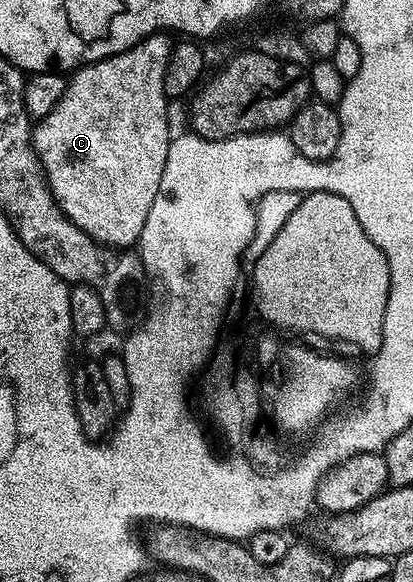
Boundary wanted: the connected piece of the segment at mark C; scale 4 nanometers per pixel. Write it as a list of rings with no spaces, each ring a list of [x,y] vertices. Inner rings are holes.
[[[165,32],[151,33],[128,51],[120,51],[116,55],[100,59],[92,65],[83,65],[73,70],[66,86],[64,99],[33,126],[34,149],[38,152],[42,169],[46,172],[46,180],[50,183],[50,190],[54,193],[54,198],[58,200],[58,206],[65,211],[67,219],[73,225],[80,227],[80,231],[87,233],[91,239],[103,247],[126,251],[137,246],[140,231],[144,231],[144,219],[148,219],[148,207],[152,207],[152,199],[156,199],[156,191],[160,191],[160,179],[164,175],[164,163],[168,163],[168,147],[172,140],[170,121],[166,118],[168,98],[164,91],[164,67],[168,63],[168,55],[172,48],[172,41],[169,39],[171,40]]]

